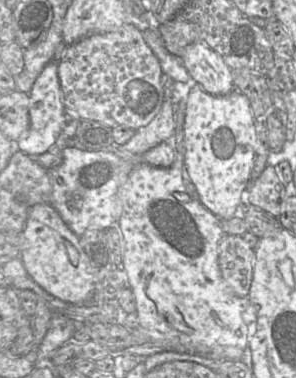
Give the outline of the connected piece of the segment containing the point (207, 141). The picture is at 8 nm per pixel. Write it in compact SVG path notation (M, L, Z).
M196 84L187 99L184 121L185 154L183 163L187 175L191 175L202 205L220 219L236 215L241 195L246 188L255 159L255 122L248 98L234 88L224 96L214 96Z

